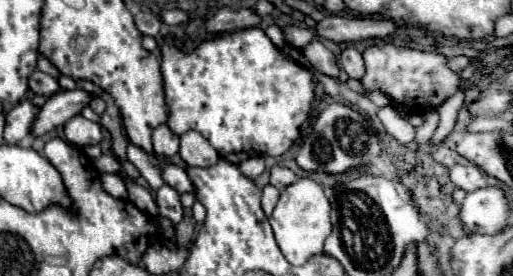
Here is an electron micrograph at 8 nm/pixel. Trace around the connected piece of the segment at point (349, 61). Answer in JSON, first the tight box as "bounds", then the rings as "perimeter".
{"bounds":[339,48,365,80],"perimeter":[[[345,48],[339,60],[341,68],[347,72],[349,78],[361,80],[365,76],[365,64],[363,64],[363,56],[355,50],[355,48]]]}

